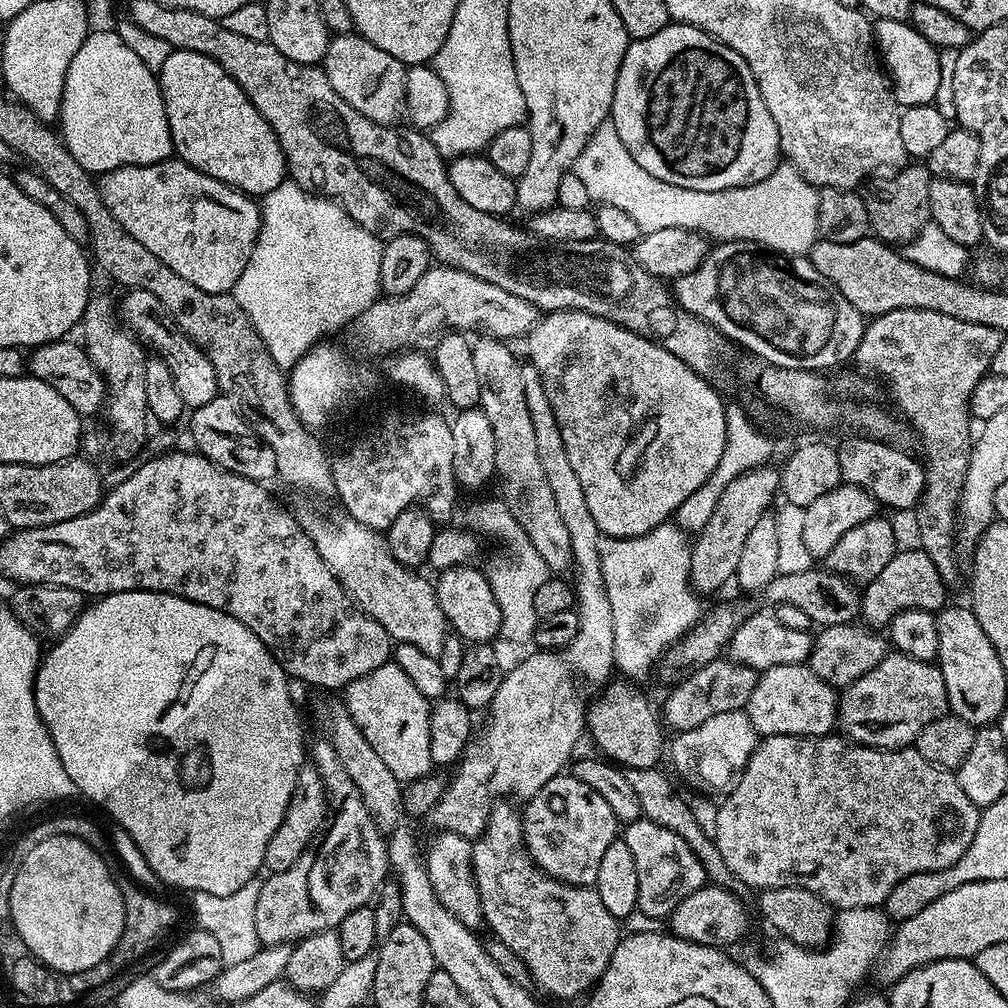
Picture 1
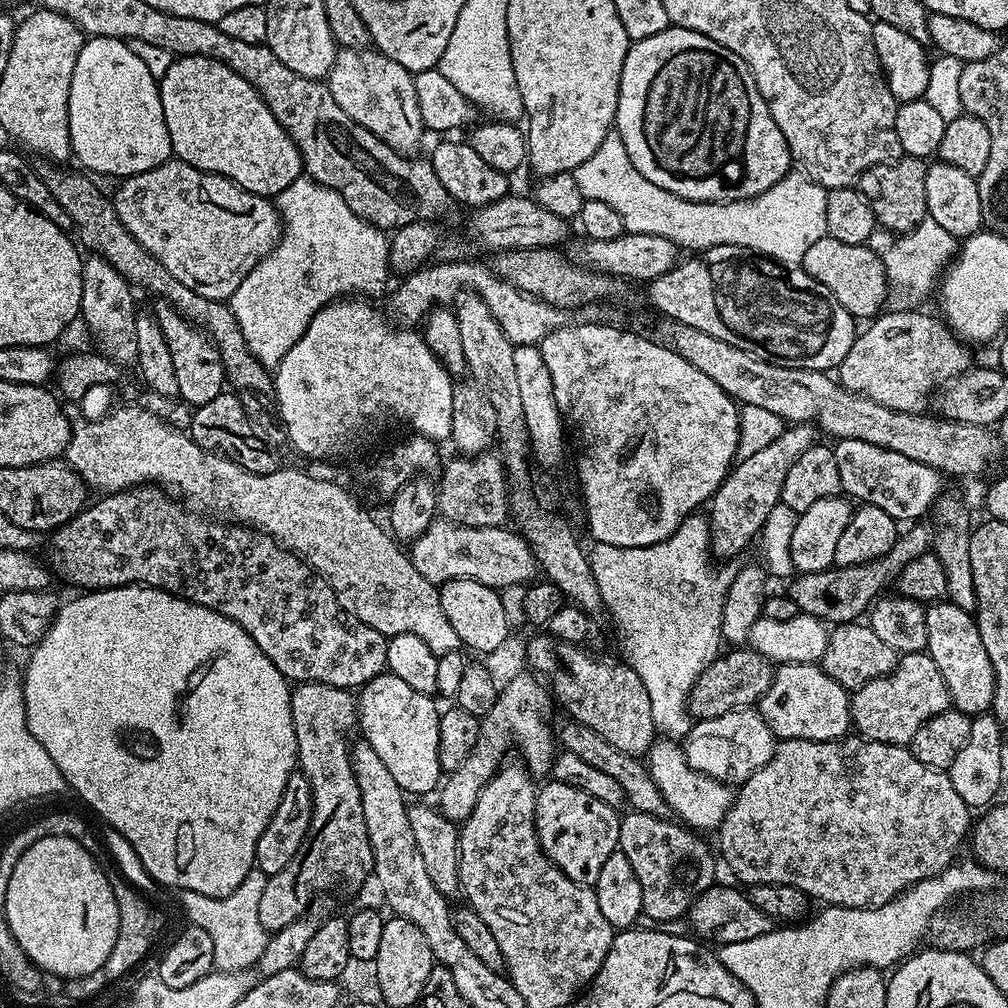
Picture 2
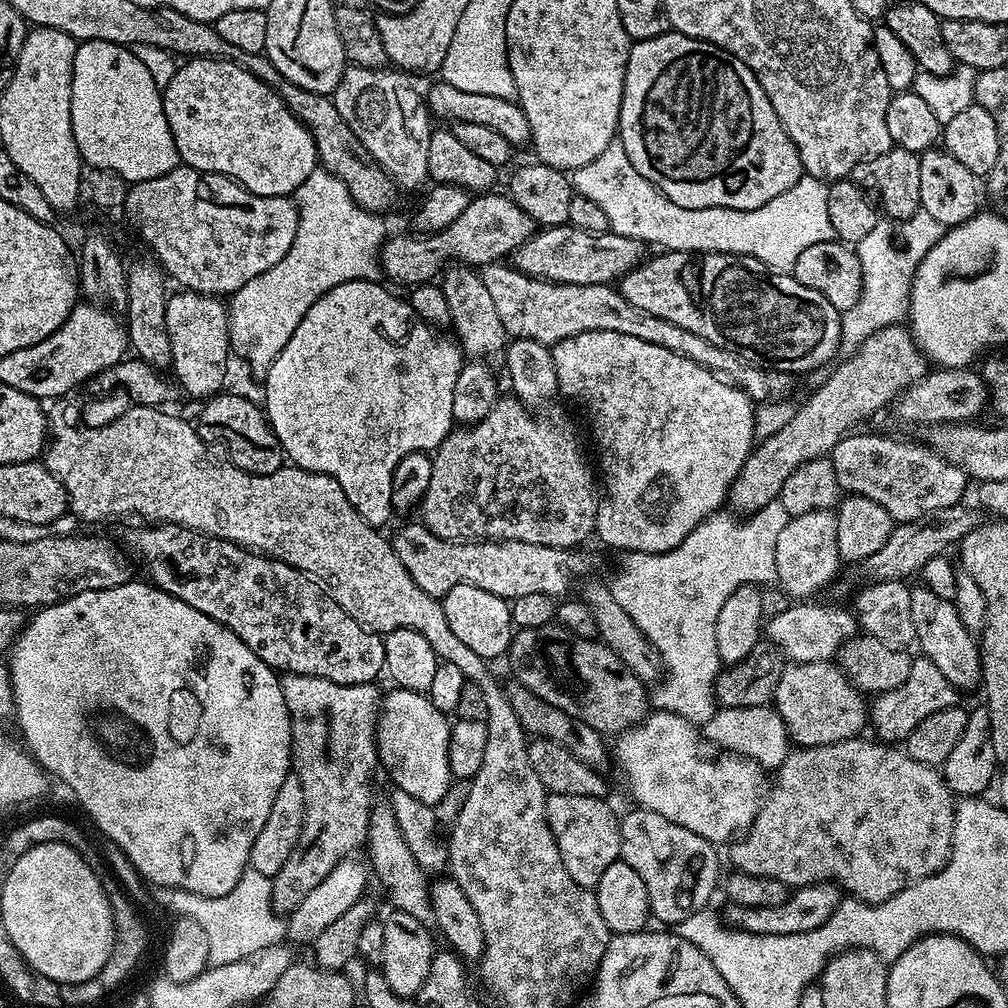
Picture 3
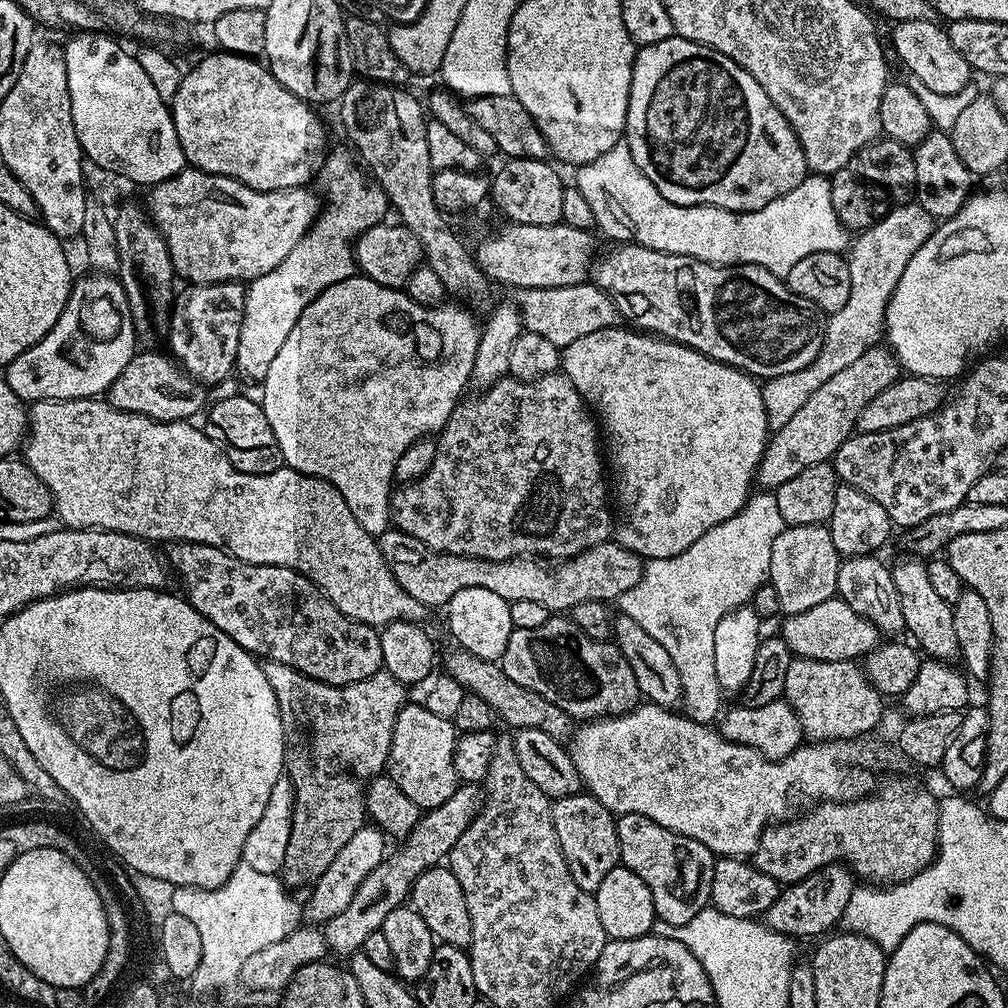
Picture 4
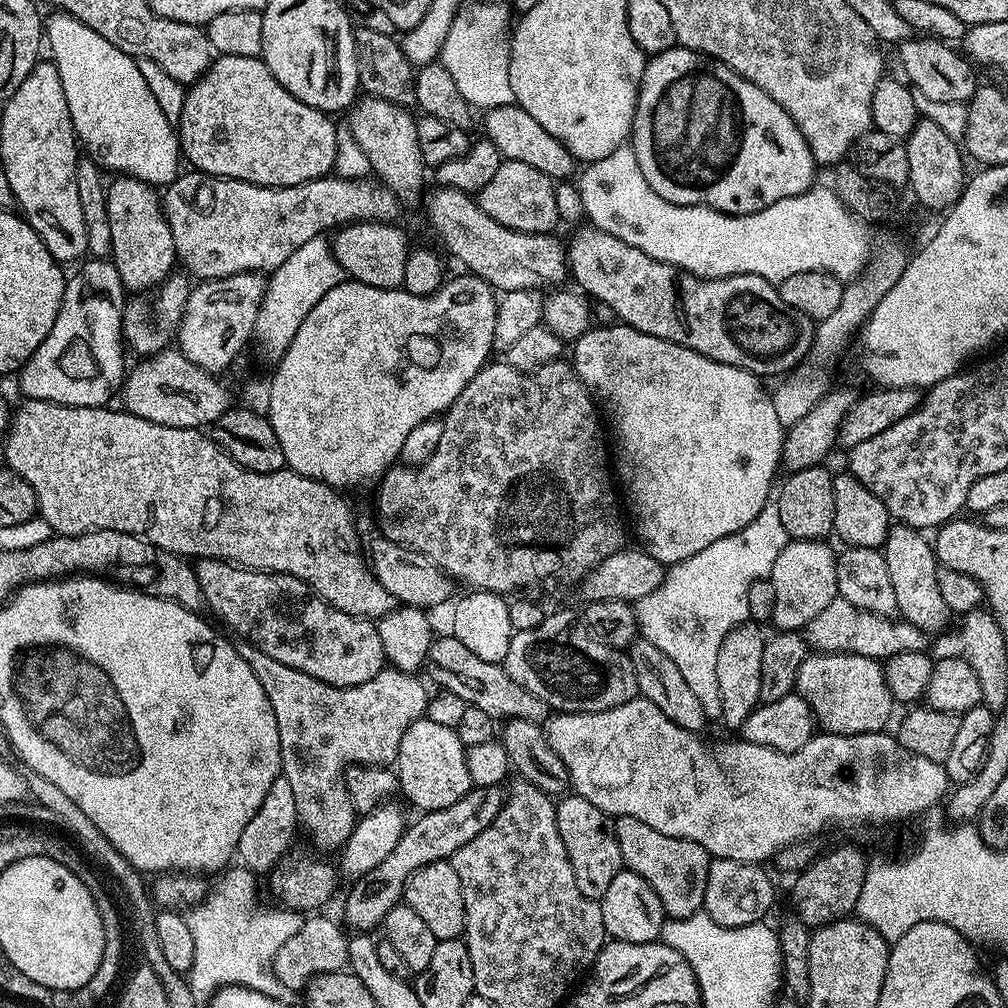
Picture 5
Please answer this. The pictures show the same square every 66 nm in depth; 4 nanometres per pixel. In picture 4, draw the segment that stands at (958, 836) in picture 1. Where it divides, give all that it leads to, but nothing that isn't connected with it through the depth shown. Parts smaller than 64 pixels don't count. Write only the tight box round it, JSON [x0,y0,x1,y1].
[750,780,940,886]

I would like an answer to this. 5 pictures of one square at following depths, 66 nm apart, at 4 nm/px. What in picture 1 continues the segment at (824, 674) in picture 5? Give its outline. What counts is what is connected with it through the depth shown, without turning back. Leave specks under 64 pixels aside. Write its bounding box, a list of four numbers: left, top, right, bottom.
[746,663,838,738]

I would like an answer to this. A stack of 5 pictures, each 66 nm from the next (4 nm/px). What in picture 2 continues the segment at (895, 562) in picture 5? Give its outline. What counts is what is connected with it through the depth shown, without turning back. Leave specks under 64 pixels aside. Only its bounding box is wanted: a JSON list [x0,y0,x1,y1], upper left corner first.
[924,602,994,717]

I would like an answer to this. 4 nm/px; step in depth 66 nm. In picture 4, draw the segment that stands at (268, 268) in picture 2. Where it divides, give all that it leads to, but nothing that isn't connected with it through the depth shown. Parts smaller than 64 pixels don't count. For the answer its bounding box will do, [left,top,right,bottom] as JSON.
[235,151,390,382]

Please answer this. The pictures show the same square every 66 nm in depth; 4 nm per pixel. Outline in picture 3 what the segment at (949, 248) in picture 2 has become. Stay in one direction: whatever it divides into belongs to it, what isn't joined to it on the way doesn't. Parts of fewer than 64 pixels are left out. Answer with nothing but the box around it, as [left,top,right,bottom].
[840,209,945,355]

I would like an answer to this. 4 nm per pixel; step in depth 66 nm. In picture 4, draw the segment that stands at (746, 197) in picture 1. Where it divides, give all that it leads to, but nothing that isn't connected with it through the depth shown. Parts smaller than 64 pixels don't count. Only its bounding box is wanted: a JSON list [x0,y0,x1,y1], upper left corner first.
[578,142,850,278]

